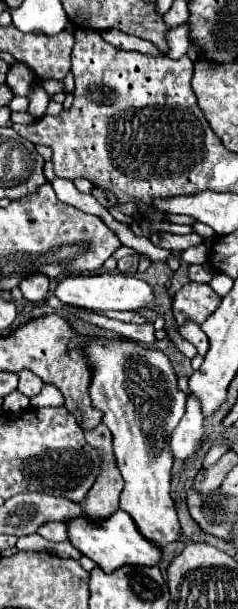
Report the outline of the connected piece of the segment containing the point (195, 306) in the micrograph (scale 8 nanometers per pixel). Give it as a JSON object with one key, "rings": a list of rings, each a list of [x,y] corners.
{"rings":[[[189,281],[175,293],[173,315],[179,325],[183,325],[187,319],[201,323],[217,309],[219,303],[221,297],[209,285]]]}

